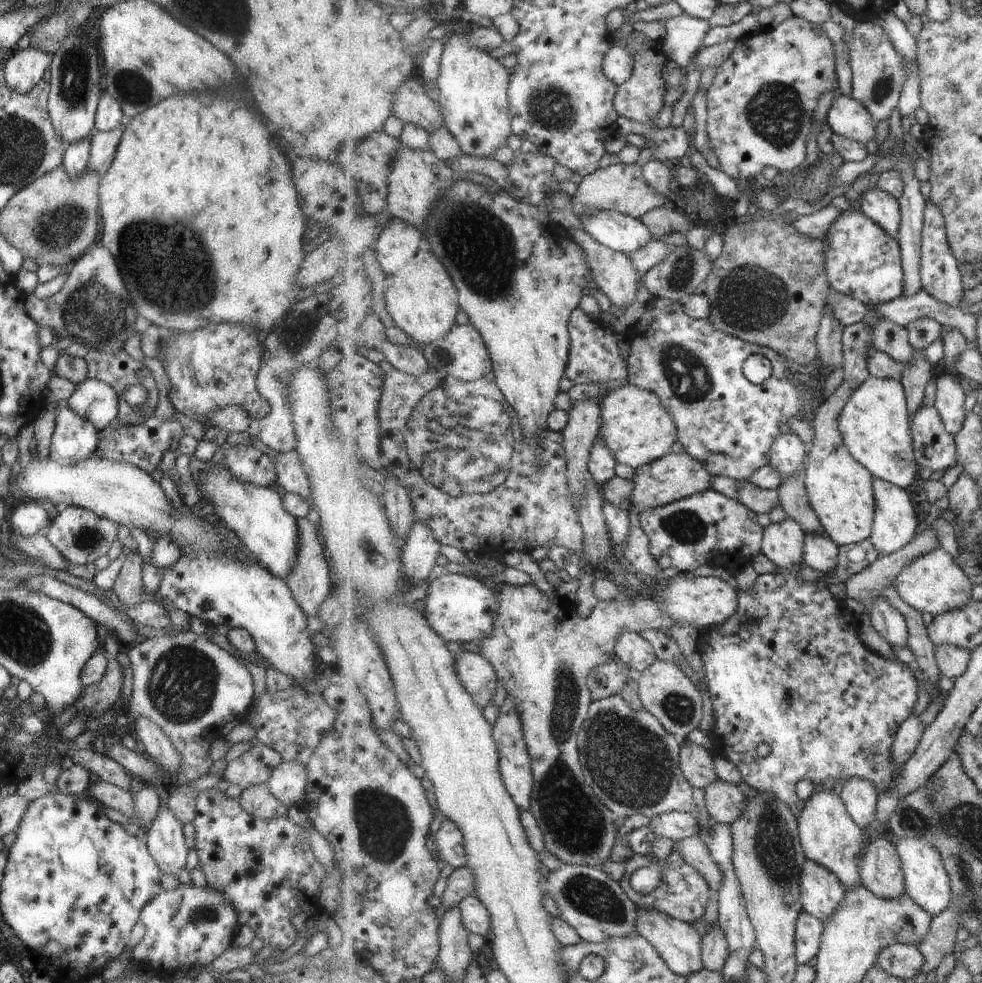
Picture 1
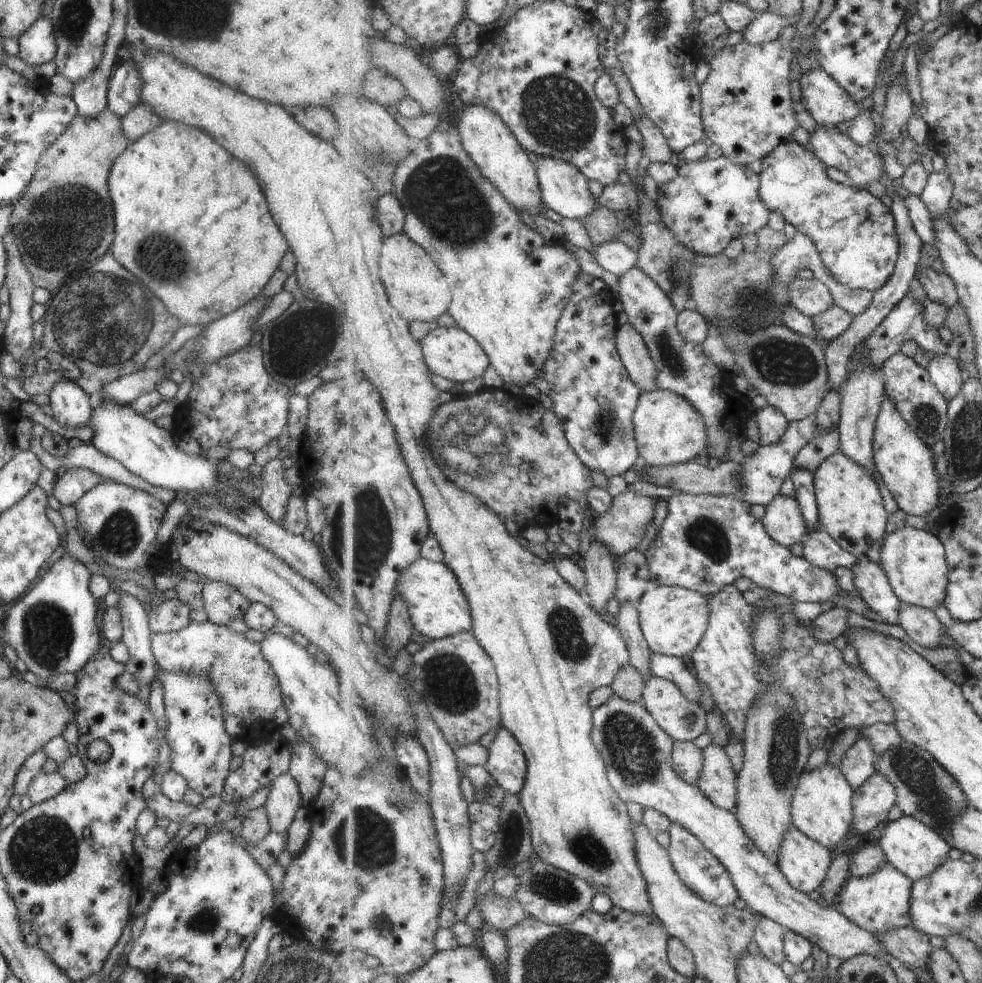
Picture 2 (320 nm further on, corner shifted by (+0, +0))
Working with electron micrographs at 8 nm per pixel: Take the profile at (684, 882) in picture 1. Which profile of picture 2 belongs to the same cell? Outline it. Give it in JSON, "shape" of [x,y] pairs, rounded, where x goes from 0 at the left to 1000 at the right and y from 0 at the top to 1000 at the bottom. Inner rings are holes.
{"shape":[[[685,836],[680,848],[682,851],[682,860],[679,864],[681,873],[693,897],[718,918],[736,923],[748,920],[754,911],[744,893],[744,887],[740,885],[738,879],[696,838]]]}

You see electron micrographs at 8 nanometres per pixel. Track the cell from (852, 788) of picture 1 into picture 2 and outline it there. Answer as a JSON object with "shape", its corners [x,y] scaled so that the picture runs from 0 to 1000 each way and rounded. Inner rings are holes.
{"shape":[[[875,748],[870,758],[859,767],[853,780],[860,787],[869,804],[873,804],[893,786],[891,782],[893,772],[889,757],[883,750]]]}

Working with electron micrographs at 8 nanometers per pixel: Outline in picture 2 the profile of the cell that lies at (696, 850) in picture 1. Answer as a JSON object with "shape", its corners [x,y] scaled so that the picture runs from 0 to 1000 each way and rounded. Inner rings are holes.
{"shape":[[[777,930],[769,946],[768,956],[774,968],[789,982],[797,981],[801,976],[798,964],[798,951],[801,945],[795,940],[780,934]]]}

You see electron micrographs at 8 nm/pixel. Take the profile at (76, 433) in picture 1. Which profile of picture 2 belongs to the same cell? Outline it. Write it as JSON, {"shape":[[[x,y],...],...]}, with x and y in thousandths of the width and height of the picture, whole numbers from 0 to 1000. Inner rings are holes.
{"shape":[[[62,384],[48,401],[56,429],[70,435],[84,435],[90,431],[95,406],[76,388]]]}

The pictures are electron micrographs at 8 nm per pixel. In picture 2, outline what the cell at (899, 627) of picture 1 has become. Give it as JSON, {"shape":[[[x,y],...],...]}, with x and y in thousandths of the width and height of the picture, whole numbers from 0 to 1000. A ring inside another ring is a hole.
{"shape":[[[880,567],[869,574],[866,580],[871,582],[871,596],[875,600],[875,607],[883,616],[891,621],[900,634],[918,637],[915,623],[920,616],[919,610],[911,604],[906,589],[896,574]]]}

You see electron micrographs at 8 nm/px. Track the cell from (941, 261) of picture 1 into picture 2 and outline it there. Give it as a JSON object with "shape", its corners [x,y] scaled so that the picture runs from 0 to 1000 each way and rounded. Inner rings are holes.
{"shape":[[[962,174],[947,177],[938,201],[947,215],[950,224],[964,221],[964,216],[968,214],[967,207],[970,202],[970,197],[970,183],[964,179]]]}

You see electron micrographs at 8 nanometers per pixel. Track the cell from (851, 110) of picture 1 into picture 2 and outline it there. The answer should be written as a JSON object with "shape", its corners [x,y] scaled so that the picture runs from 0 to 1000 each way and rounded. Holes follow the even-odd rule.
{"shape":[[[828,71],[814,82],[821,110],[834,127],[852,129],[875,118],[878,110],[840,71]]]}

